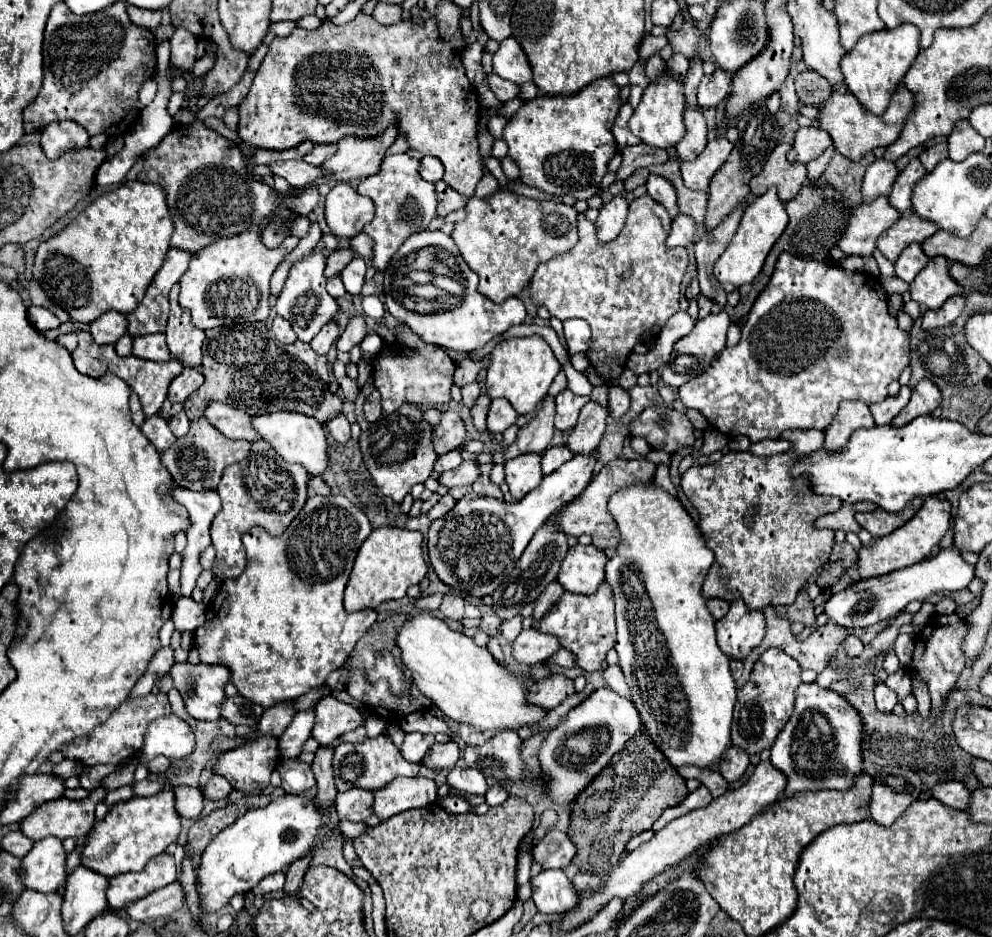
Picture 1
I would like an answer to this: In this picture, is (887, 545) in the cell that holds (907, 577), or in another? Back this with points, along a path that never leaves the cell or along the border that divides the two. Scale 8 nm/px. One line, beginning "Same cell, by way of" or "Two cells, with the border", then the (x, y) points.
Two cells, with the border (832, 595), (845, 590), (848, 586), (859, 582), (861, 579), (883, 576), (884, 574), (906, 568), (906, 566), (923, 562), (928, 557)

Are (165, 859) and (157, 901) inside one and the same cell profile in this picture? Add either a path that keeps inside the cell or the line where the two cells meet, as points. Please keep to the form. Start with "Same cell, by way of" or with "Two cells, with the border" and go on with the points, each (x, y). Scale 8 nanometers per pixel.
Two cells, with the border (121, 912), (121, 909), (126, 904), (139, 900), (146, 896), (146, 894), (151, 894), (177, 881)

